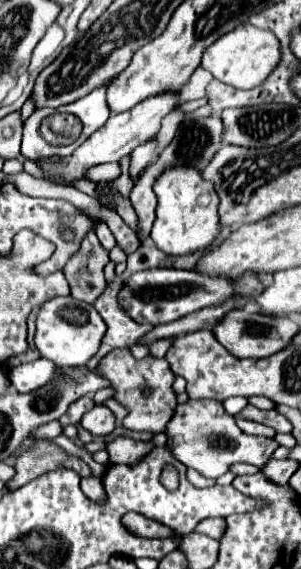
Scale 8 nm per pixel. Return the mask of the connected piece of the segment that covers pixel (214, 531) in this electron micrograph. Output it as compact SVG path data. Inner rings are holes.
M206 518L206 520L202 520L194 530L196 530L196 532L202 532L202 534L208 534L208 536L212 536L212 538L218 540L218 538L222 536L224 528L226 528L224 518Z

